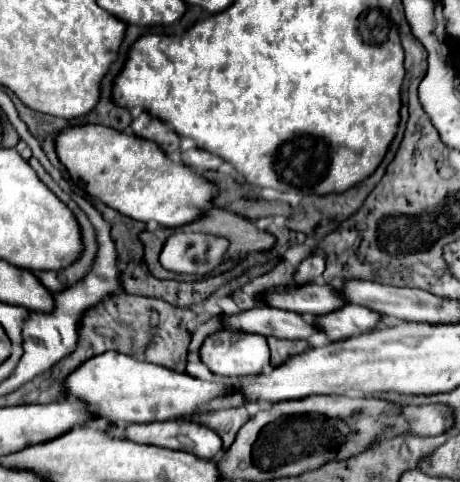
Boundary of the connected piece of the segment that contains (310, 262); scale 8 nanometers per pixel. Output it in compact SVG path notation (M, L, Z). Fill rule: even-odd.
M313 252L313 254L309 254L309 256L299 264L299 268L297 268L297 272L295 272L295 284L311 282L315 276L323 274L323 270L325 270L325 258L323 258L323 254Z

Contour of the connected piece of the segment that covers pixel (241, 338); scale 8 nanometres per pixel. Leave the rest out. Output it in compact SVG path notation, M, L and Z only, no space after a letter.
M217 330L215 334L207 336L201 350L201 362L219 376L251 376L251 374L261 374L269 366L269 346L267 338L259 334L243 334L235 330Z

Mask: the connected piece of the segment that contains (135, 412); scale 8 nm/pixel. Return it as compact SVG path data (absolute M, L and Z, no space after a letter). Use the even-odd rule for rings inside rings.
M103 352L79 368L75 368L63 380L65 398L81 400L91 412L93 418L113 424L125 422L155 422L155 420L169 420L177 418L179 414L193 412L197 406L227 396L231 392L231 384L211 384L197 380L189 374L181 374L157 364L139 362L131 356L119 352Z

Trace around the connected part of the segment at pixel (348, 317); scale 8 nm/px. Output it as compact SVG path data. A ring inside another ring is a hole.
M345 304L335 312L317 316L315 324L329 340L343 340L377 328L379 314L357 304Z

